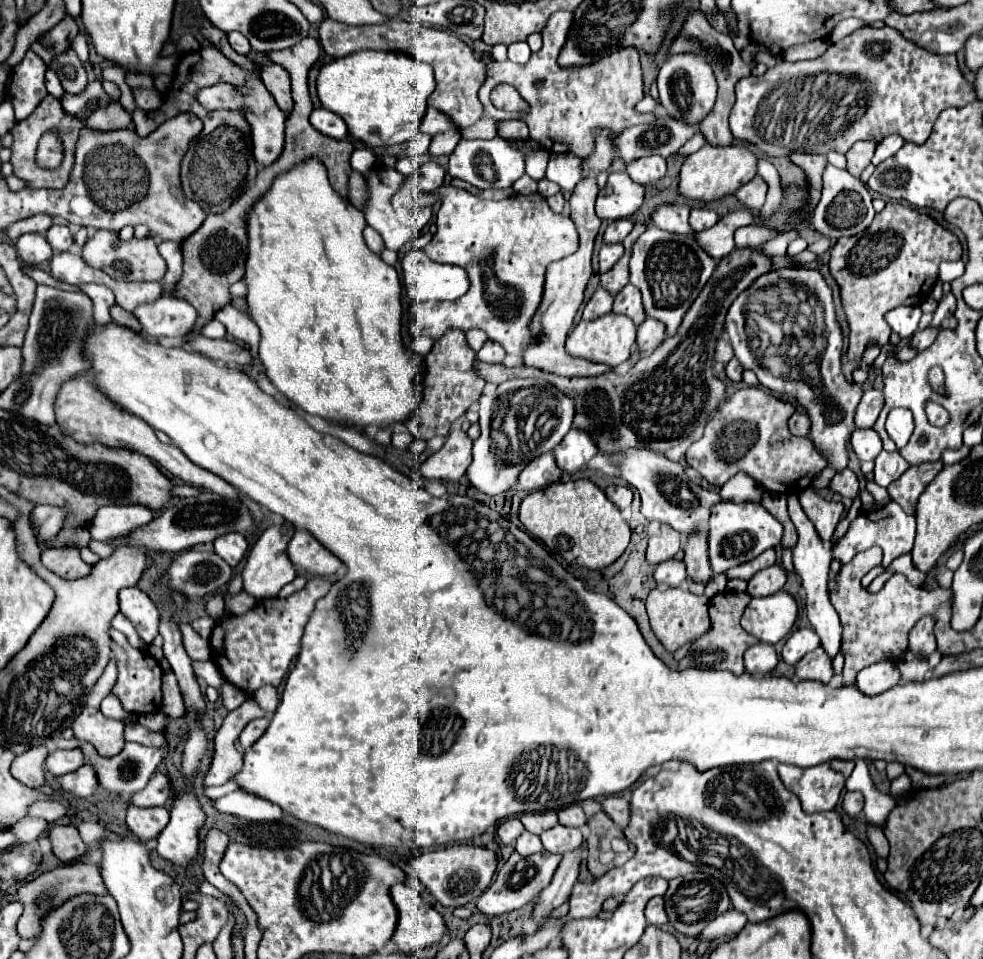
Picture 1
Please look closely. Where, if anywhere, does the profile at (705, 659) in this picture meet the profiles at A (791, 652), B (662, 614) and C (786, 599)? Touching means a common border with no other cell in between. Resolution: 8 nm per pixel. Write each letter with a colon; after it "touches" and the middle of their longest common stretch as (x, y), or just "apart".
A: apart
B: touches (709, 621)
C: touches (742, 626)

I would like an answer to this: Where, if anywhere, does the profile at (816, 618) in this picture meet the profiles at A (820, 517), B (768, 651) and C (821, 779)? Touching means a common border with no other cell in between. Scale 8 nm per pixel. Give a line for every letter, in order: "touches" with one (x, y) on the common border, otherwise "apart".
A: touches (814, 526)
B: apart
C: apart

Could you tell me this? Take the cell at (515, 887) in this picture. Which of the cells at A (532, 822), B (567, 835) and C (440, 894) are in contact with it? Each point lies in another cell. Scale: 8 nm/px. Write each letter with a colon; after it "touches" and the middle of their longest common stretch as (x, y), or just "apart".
A: apart
B: touches (552, 852)
C: touches (482, 892)

